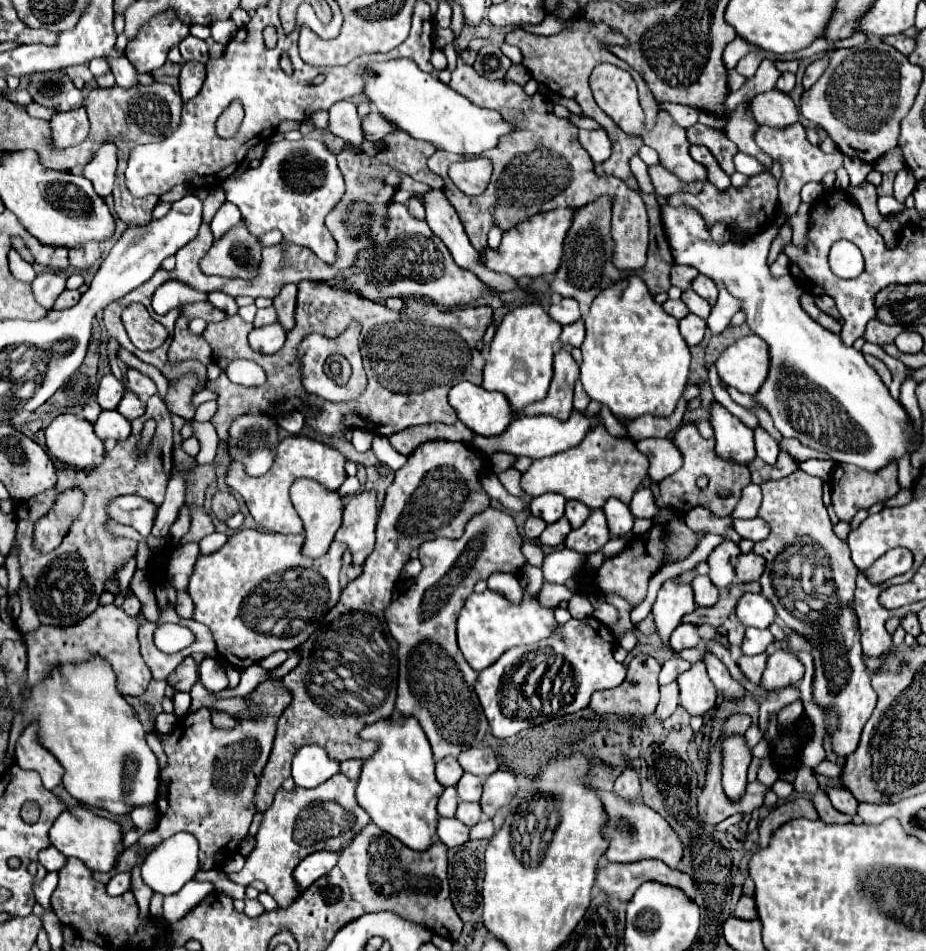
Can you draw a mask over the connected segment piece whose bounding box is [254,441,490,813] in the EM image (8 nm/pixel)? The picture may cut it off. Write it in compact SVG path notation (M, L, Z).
M428 441L422 443L410 457L408 463L396 471L392 485L386 491L384 505L380 509L380 519L376 527L376 547L364 561L364 571L358 579L350 581L340 595L336 607L328 613L326 621L316 629L316 633L298 647L302 653L302 661L294 671L290 671L282 681L292 691L292 703L282 713L278 721L278 731L274 739L274 747L270 753L268 763L260 775L256 793L254 793L254 809L256 813L266 811L272 801L274 793L282 787L284 779L290 777L290 763L294 753L304 745L324 745L332 757L338 761L346 759L368 759L378 751L376 741L362 741L358 733L376 721L388 719L394 713L396 703L396 679L398 679L398 653L396 641L388 633L384 625L384 609L390 605L398 573L404 569L408 555L412 549L418 549L424 541L450 537L458 539L464 533L466 523L490 507L490 497L482 489L480 477L490 471L490 457L472 449L466 443L452 443L452 441Z

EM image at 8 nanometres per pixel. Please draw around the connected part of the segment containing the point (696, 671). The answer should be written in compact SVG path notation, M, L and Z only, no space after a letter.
M694 663L688 671L678 677L680 685L680 705L690 715L704 715L716 703L716 687L712 685L706 665Z

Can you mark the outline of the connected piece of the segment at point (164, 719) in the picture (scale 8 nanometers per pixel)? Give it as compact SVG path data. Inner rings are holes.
M160 713L160 715L156 717L156 731L162 733L162 735L166 735L166 733L170 733L170 731L176 727L176 721L178 721L176 715Z

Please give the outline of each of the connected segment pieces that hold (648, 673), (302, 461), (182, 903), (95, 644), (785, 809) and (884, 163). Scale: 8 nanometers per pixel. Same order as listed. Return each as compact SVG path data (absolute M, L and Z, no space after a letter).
M638 655L628 665L626 681L622 685L618 685L616 689L594 693L592 701L590 701L590 707L594 711L598 711L598 713L616 713L620 717L628 717L628 715L642 715L642 717L646 717L646 715L652 715L656 705L658 705L658 699L660 699L658 673L660 673L660 665L658 665L658 661L654 657Z
M304 435L286 437L280 441L280 445L276 449L276 461L264 477L248 477L244 473L242 465L232 463L230 471L226 475L226 483L244 497L244 501L250 509L250 515L262 529L274 531L274 533L302 533L302 521L298 517L298 513L294 511L292 501L288 497L288 485L292 485L292 481L296 477L312 477L312 479L320 481L322 485L326 485L328 489L336 491L346 479L344 461L346 459L340 451L336 451L334 447L324 445L316 439L310 439Z
M188 881L188 885L184 885L178 893L164 897L162 901L162 918L169 924L176 923L178 919L182 919L188 911L192 911L210 891L214 891L212 883L202 883L202 881Z
M116 605L98 607L94 613L90 613L86 619L82 619L78 625L70 625L70 627L40 625L36 631L24 635L24 641L28 647L26 683L28 685L40 683L48 675L46 669L50 669L50 665L56 667L62 661L84 661L90 655L102 655L104 659L110 661L110 665L118 677L120 693L142 695L152 679L152 673L140 655L136 633L138 633L138 619L128 617Z
M794 799L794 801L788 801L780 807L776 807L758 827L758 833L760 833L760 847L766 847L772 833L784 825L786 821L792 821L792 819L798 819L798 817L806 817L806 819L816 819L816 807L814 807L811 801L808 799Z
M896 149L896 151L888 151L886 153L886 157L882 157L882 161L876 165L876 169L880 171L880 173L890 173L890 171L900 171L900 169L904 169L906 167L906 163L904 163L904 155L902 155L902 151L900 149Z

